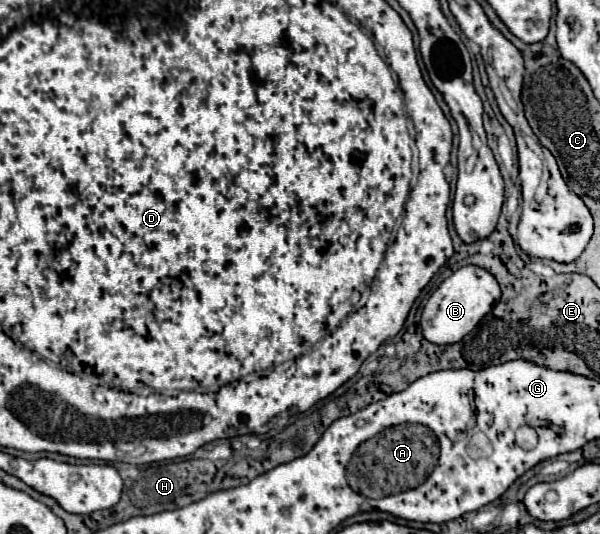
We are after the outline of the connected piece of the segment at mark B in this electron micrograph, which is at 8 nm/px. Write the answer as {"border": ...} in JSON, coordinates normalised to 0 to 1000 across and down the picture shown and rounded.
{"border":[[[770,498],[750,521],[743,521],[730,543],[717,554],[703,584],[703,625],[720,644],[757,644],[767,640],[823,573],[833,558],[833,536],[827,521],[797,498]]]}

